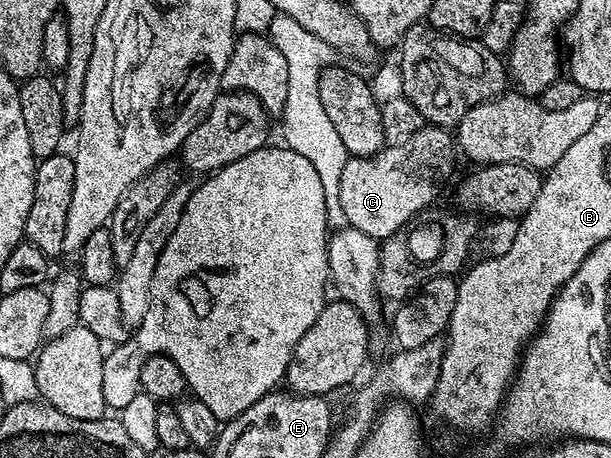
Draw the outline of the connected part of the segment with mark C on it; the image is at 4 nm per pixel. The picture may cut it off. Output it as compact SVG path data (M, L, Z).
M424 125L402 144L386 146L368 158L347 158L340 175L340 207L347 226L379 241L397 234L435 199L438 189L449 179L454 169L454 151L456 155L456 141L447 128Z

